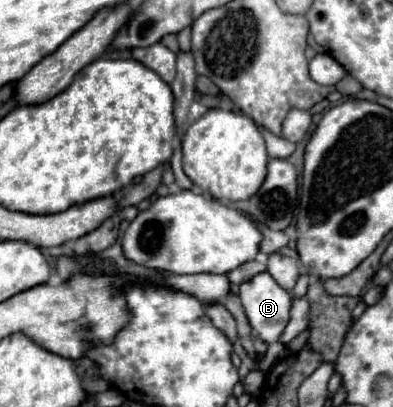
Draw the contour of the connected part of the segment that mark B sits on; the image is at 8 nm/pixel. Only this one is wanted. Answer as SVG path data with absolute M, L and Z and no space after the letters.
M267 271L255 275L251 281L243 283L241 287L241 303L243 303L243 309L245 309L245 315L253 327L253 331L263 339L267 341L268 349L263 356L263 359L257 362L257 369L267 373L279 360L287 356L286 347L279 341L279 335L283 333L287 321L289 321L289 309L291 309L291 295L289 291L281 289L273 277L269 277Z

